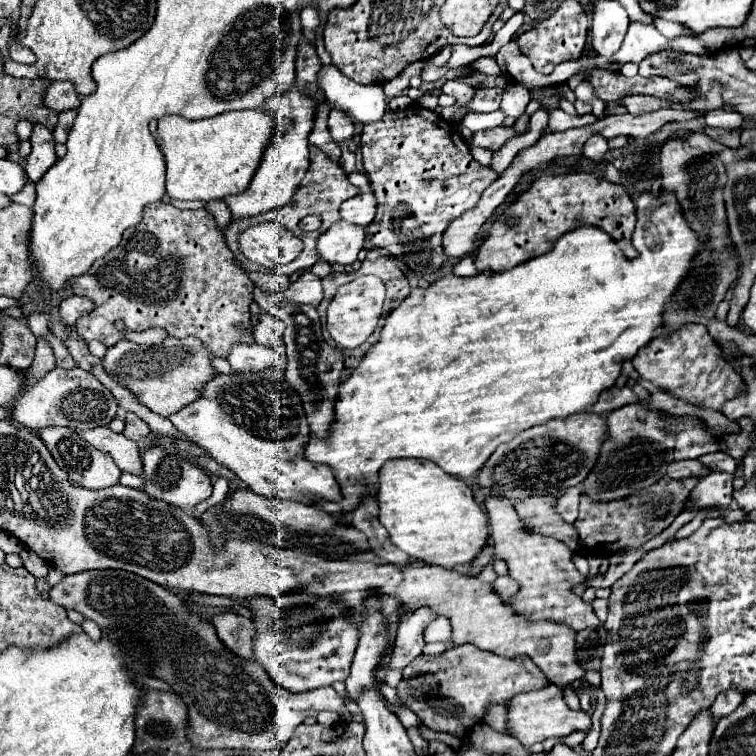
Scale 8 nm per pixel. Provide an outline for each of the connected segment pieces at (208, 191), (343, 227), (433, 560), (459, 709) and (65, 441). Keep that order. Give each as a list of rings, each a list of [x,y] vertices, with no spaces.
[[[263,109],[229,111],[213,119],[187,121],[179,115],[167,115],[159,121],[161,151],[167,161],[167,193],[171,199],[223,199],[227,195],[243,193],[257,165],[261,165],[263,151],[269,147],[273,133],[279,129],[293,129],[293,123],[279,123]]]
[[[347,221],[333,223],[317,239],[317,253],[329,263],[351,265],[357,259],[357,253],[363,249],[365,229]]]
[[[391,459],[379,471],[379,489],[375,495],[379,503],[379,521],[387,529],[389,539],[401,551],[427,565],[455,567],[469,563],[489,539],[487,517],[473,499],[471,487],[453,475],[447,475],[439,465],[425,459]]]
[[[453,645],[441,655],[419,655],[411,665],[405,667],[403,679],[425,673],[431,673],[437,679],[437,687],[429,689],[429,693],[421,693],[415,687],[405,689],[401,683],[401,699],[417,713],[423,725],[453,735],[465,735],[473,725],[481,723],[485,709],[491,703],[507,705],[517,693],[543,689],[547,685],[547,677],[541,673],[541,669],[537,669],[537,665],[533,665],[529,657],[507,659],[495,653],[483,653],[473,645]]]
[[[45,427],[39,431],[39,437],[43,439],[45,447],[49,449],[49,453],[53,455],[57,465],[69,475],[69,479],[73,483],[77,483],[85,489],[105,489],[105,487],[113,487],[119,483],[121,469],[115,465],[111,455],[105,455],[103,451],[93,449],[89,443],[79,439],[79,435],[73,433],[73,429],[69,429],[69,427]]]

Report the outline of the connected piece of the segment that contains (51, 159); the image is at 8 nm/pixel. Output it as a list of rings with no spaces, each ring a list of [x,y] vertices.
[[[33,125],[33,135],[31,135],[31,155],[27,157],[25,163],[25,173],[31,181],[39,181],[49,167],[53,167],[53,163],[57,161],[55,157],[55,141],[51,131],[45,125]]]

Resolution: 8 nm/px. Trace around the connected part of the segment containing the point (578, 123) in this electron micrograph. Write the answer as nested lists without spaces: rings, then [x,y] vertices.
[[[553,109],[553,111],[549,111],[549,131],[565,131],[567,129],[573,129],[582,127],[585,125],[591,125],[591,123],[595,123],[597,121],[597,117],[595,115],[567,115],[565,111],[561,111],[561,109]]]

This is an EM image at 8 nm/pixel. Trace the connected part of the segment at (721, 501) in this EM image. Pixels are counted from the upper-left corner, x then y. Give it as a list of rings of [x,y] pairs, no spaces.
[[[713,471],[709,477],[699,479],[685,505],[693,505],[697,509],[723,509],[735,501],[733,491],[733,475]]]

